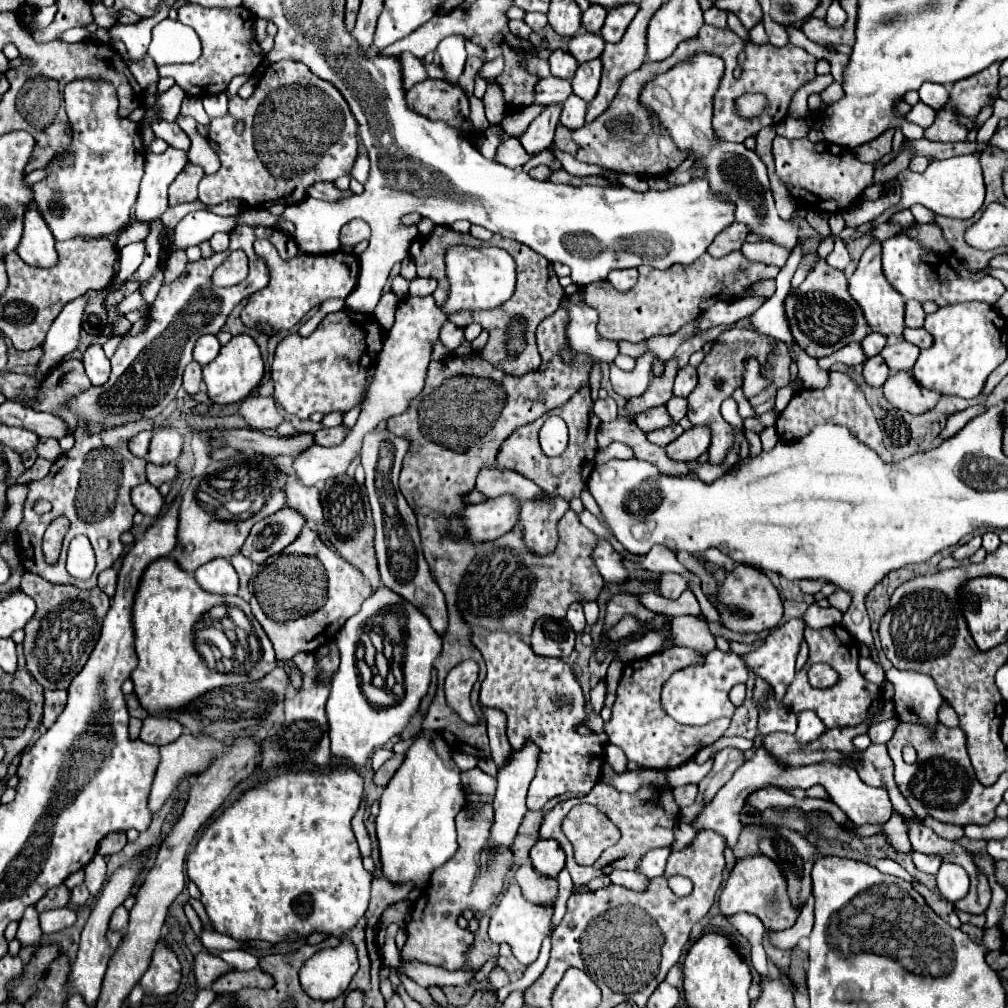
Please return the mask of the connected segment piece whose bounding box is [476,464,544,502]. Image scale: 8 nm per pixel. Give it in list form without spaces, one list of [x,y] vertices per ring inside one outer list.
[[[496,464],[494,466],[484,466],[478,474],[476,490],[480,490],[486,498],[496,498],[502,494],[512,494],[520,502],[526,502],[530,498],[538,498],[544,492],[528,478],[522,474],[516,474],[514,470],[500,470]]]

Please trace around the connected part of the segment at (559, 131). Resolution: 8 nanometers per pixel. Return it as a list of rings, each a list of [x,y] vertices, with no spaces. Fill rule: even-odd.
[[[558,122],[558,126],[556,126],[554,146],[556,146],[558,150],[562,150],[562,152],[572,154],[572,156],[574,156],[574,154],[576,154],[576,150],[578,150],[576,142],[572,142],[572,138],[570,138],[570,130],[568,130],[568,128],[564,128],[560,122]]]

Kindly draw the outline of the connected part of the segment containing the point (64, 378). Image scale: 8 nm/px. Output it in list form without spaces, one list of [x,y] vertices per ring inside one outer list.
[[[64,360],[58,368],[54,368],[40,390],[40,400],[34,404],[34,410],[40,412],[52,412],[60,418],[64,418],[74,432],[78,426],[78,414],[70,410],[66,404],[72,396],[84,392],[90,384],[84,366],[80,360]]]

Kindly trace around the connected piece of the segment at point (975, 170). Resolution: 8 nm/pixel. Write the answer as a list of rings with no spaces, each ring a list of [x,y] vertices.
[[[992,114],[986,122],[984,122],[984,134],[978,134],[978,150],[974,154],[964,154],[954,156],[944,160],[934,160],[929,163],[927,169],[923,173],[912,172],[912,170],[904,170],[898,176],[898,182],[902,186],[902,198],[896,206],[892,206],[892,210],[886,210],[882,216],[868,222],[860,228],[857,233],[849,238],[843,239],[847,244],[852,240],[860,238],[871,226],[878,226],[881,223],[888,222],[892,214],[910,208],[914,204],[922,204],[924,208],[928,208],[930,212],[938,214],[938,216],[948,216],[948,218],[972,218],[984,204],[984,180],[982,180],[982,168],[980,168],[980,154],[986,150],[992,134],[998,128],[1000,118],[996,114]]]

